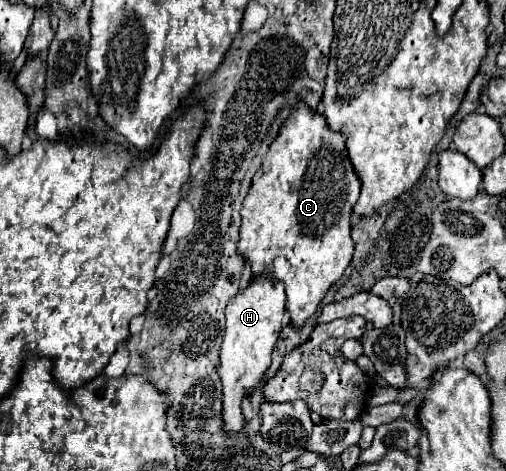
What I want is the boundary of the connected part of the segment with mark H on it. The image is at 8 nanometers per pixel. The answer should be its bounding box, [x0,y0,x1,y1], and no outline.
[218,276,286,434]

